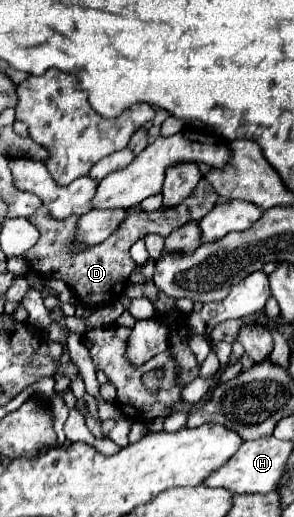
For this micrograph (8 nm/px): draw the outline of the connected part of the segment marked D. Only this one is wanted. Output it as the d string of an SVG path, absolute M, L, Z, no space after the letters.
M201 178L197 188L193 190L193 194L185 202L181 202L177 208L159 208L155 212L143 212L141 206L133 206L127 210L127 218L121 222L119 230L113 232L113 236L109 236L105 242L89 246L78 252L73 247L78 217L71 216L65 220L55 220L45 208L41 208L35 216L29 218L29 222L33 222L37 226L37 230L41 232L41 238L25 254L25 258L31 264L31 268L37 270L41 276L59 278L65 284L69 284L69 288L77 294L79 302L85 304L87 308L113 304L119 300L121 292L125 290L127 276L135 268L135 262L129 256L129 248L139 238L145 238L147 234L161 234L167 238L181 224L185 224L189 220L201 220L201 216L207 216L213 210L217 200L219 200L217 192L213 192L211 184L205 178Z

